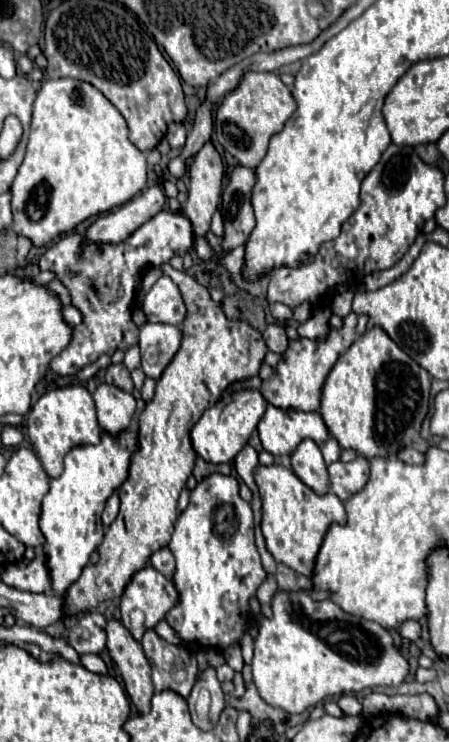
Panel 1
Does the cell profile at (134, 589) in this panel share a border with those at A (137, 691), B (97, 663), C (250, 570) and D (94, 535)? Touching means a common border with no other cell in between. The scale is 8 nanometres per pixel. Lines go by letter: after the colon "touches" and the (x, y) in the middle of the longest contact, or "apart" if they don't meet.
A: touches (129, 631)
B: apart
C: touches (178, 598)
D: apart

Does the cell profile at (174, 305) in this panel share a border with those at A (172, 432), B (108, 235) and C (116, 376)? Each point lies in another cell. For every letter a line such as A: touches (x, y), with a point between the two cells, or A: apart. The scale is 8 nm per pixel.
A: touches (181, 296)
B: apart
C: apart

